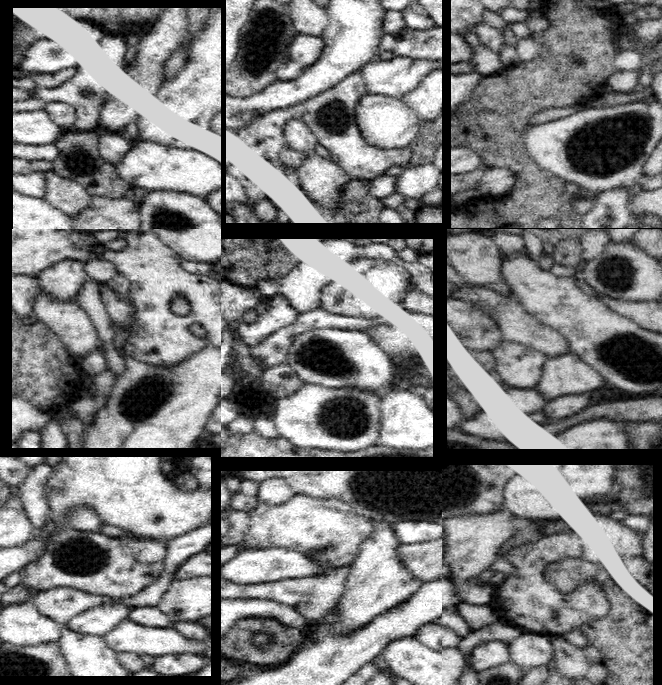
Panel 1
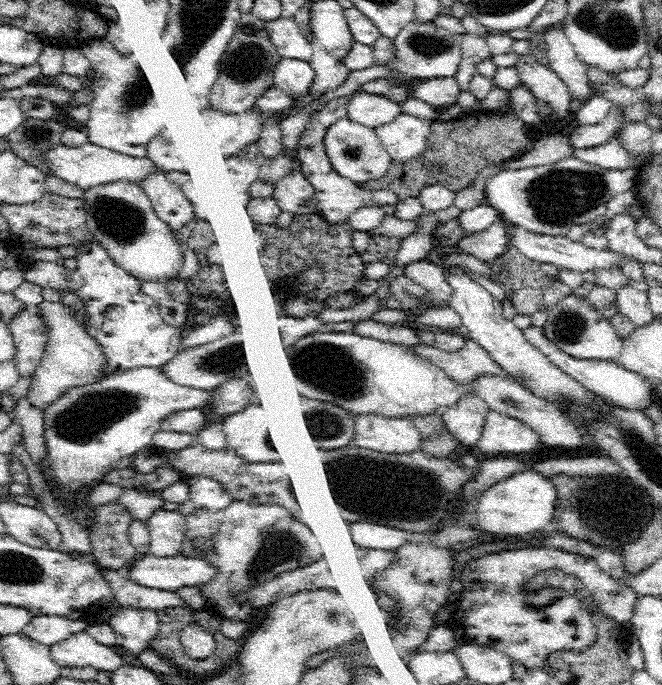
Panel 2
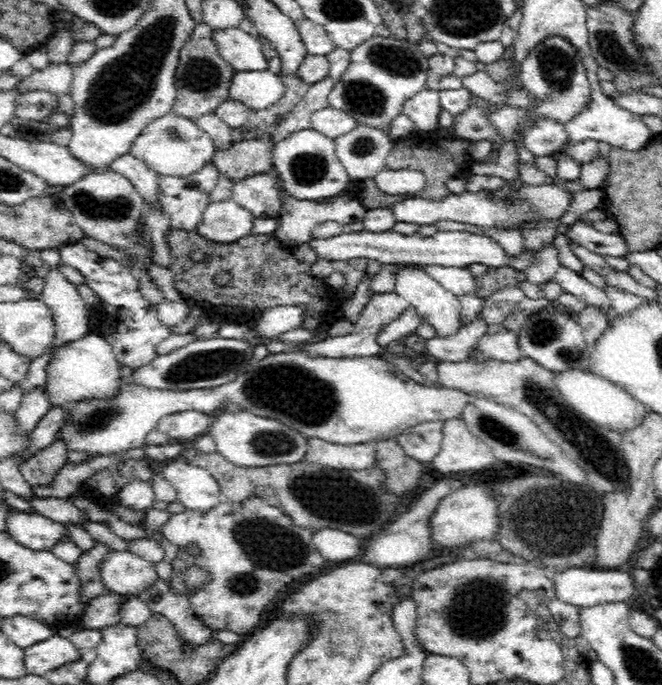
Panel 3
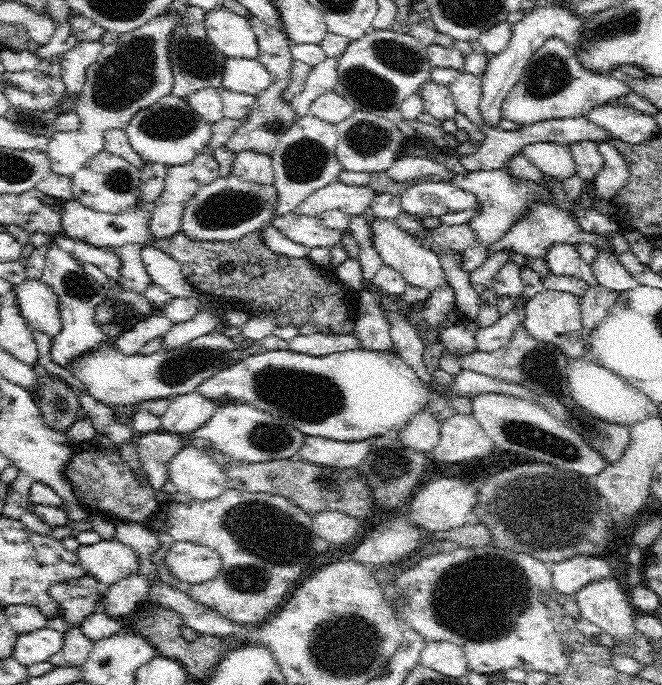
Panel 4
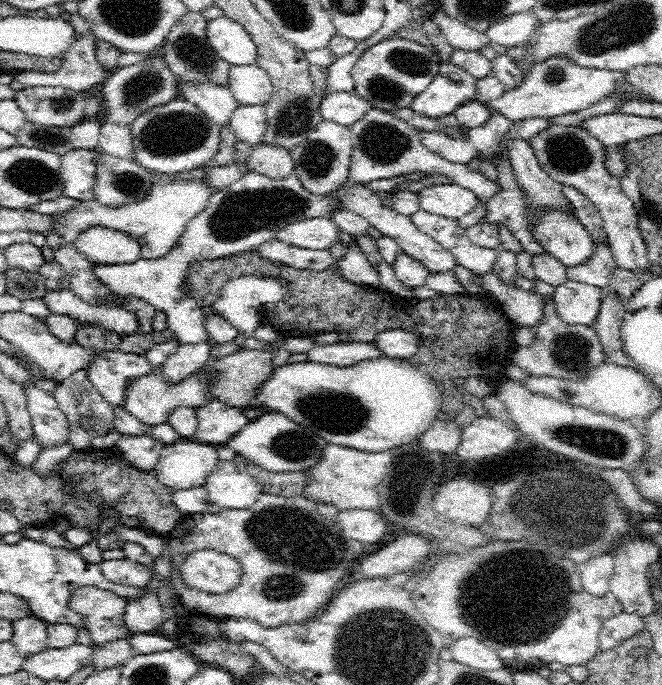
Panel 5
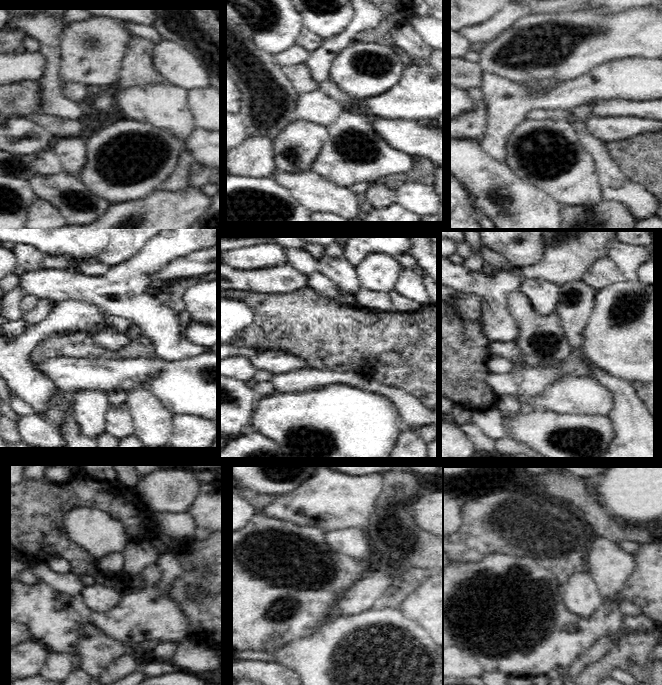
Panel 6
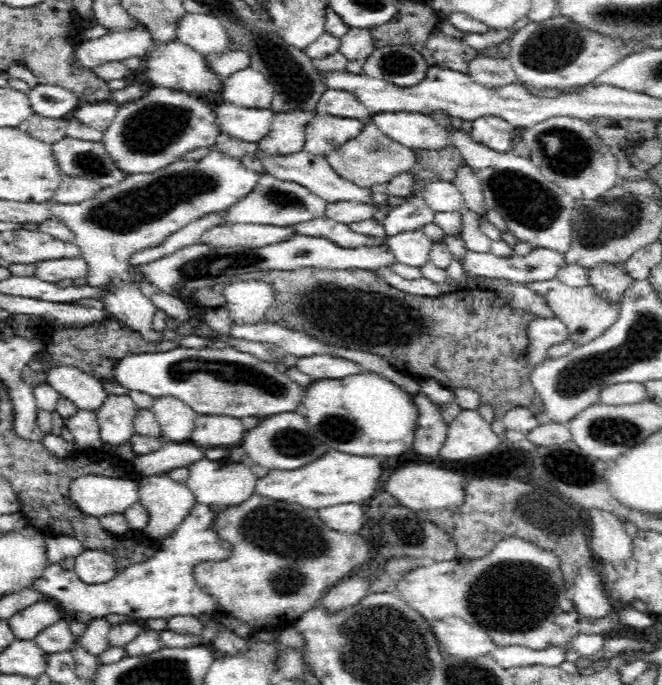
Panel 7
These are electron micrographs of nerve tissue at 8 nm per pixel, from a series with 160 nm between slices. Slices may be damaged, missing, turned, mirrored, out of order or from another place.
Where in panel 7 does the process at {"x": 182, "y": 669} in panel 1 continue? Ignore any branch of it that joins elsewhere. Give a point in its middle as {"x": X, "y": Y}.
{"x": 235, "y": 682}

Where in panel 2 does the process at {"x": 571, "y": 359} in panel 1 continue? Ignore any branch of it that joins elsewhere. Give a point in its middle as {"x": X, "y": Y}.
{"x": 503, "y": 434}

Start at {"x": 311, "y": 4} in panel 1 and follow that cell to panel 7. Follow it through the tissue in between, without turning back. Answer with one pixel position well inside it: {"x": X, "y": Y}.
{"x": 207, "y": 36}

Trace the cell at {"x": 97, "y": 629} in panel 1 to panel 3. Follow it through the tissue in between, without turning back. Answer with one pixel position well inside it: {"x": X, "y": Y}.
{"x": 24, "y": 632}

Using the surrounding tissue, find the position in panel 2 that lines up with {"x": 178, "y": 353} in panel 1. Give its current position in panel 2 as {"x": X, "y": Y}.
{"x": 110, "y": 378}

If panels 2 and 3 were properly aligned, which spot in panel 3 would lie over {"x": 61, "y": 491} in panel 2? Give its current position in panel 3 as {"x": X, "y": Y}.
{"x": 56, "y": 492}

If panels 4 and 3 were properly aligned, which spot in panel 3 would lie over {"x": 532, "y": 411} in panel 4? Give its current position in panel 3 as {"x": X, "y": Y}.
{"x": 529, "y": 422}

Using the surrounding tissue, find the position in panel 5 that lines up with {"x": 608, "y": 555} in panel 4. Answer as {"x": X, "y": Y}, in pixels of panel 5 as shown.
{"x": 641, "y": 549}

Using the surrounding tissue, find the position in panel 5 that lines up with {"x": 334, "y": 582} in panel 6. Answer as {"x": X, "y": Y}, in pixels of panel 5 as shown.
{"x": 338, "y": 561}

